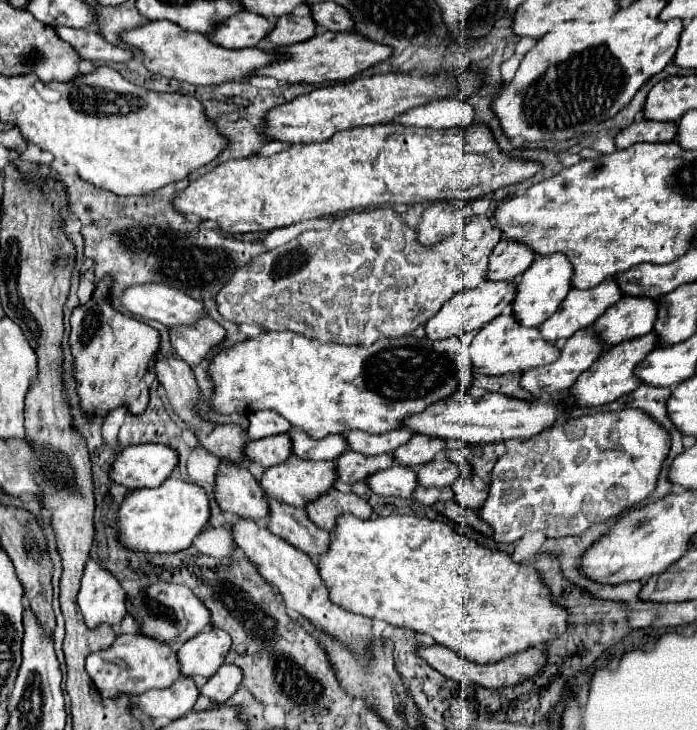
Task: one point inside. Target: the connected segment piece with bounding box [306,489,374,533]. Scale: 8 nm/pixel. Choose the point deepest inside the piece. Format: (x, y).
(324, 511)

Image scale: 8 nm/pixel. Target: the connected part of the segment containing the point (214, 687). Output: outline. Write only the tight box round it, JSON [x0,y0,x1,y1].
[200,665,244,703]

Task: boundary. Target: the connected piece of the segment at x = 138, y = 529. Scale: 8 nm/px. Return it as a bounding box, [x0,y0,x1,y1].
[118,475,210,553]

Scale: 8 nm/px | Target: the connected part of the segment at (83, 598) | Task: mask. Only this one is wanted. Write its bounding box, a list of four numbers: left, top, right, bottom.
[78,559,126,629]

